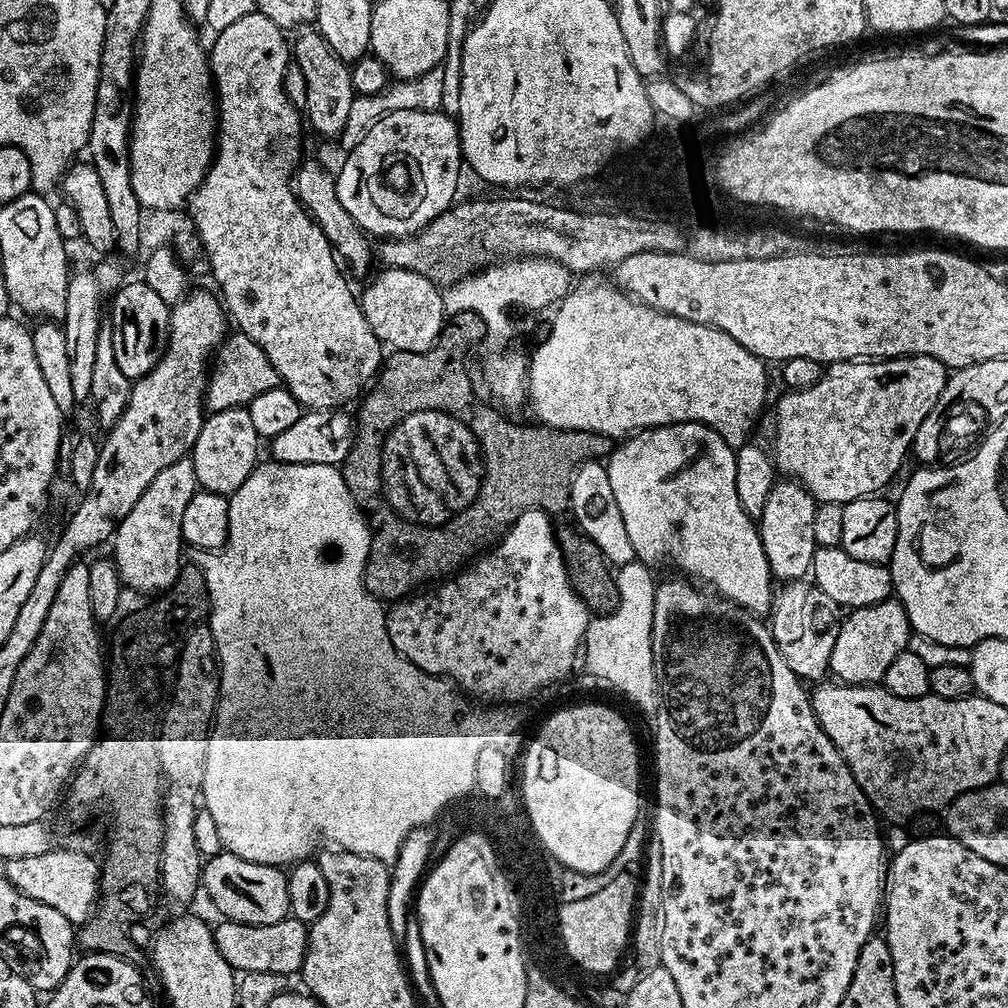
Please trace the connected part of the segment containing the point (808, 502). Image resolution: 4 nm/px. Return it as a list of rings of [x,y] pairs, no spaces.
[[[791,478],[781,479],[770,490],[770,498],[766,498],[766,506],[762,506],[762,514],[758,517],[758,527],[762,550],[766,550],[766,562],[777,581],[800,580],[811,573],[812,559],[818,547],[814,538],[817,503],[802,484]]]

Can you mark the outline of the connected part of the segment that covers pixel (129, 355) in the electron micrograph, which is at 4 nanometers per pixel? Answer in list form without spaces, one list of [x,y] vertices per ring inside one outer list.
[[[136,278],[133,284],[125,282],[116,289],[110,300],[110,308],[111,304],[110,321],[118,369],[131,382],[141,380],[164,357],[164,348],[168,344],[169,301],[158,298],[158,294],[154,294],[143,279]]]

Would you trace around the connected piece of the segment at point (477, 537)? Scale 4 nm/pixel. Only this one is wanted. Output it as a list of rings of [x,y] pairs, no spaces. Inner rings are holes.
[[[464,312],[449,315],[433,348],[425,352],[393,351],[392,357],[383,361],[374,387],[363,397],[360,417],[355,417],[352,449],[344,459],[342,471],[346,486],[364,513],[372,533],[372,546],[364,567],[364,584],[369,594],[381,602],[395,602],[419,589],[420,584],[439,579],[440,573],[448,576],[459,571],[470,559],[500,540],[526,510],[537,508],[549,514],[565,511],[572,475],[577,468],[586,460],[607,457],[614,447],[611,436],[549,428],[539,422],[519,424],[516,420],[507,420],[499,412],[499,407],[473,402],[473,389],[463,360],[471,354],[472,347],[487,335],[487,324],[479,314]],[[434,432],[436,440],[442,440],[440,444],[448,444],[448,436],[452,434],[452,444],[460,446],[466,456],[474,454],[472,440],[477,438],[481,451],[478,455],[480,476],[474,494],[462,494],[456,486],[450,468],[431,438]]]

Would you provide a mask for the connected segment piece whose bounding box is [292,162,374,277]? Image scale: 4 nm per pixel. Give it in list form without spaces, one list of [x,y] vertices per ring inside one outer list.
[[[308,162],[301,163],[292,176],[292,188],[295,190],[296,196],[299,197],[300,203],[322,230],[322,234],[326,234],[332,251],[343,261],[347,271],[353,277],[355,277],[354,275],[367,277],[369,275],[367,272],[372,268],[372,260],[374,262],[374,244],[371,244],[373,241],[346,212],[345,207],[338,202],[335,182],[335,175],[331,171],[328,173],[322,165],[308,164]]]

